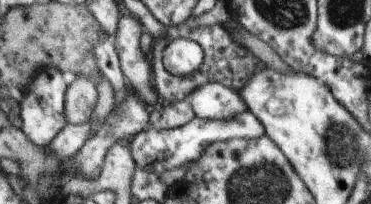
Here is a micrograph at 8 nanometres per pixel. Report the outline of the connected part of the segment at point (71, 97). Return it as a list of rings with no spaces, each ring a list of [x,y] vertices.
[[[77,76],[67,87],[65,117],[69,124],[81,125],[90,121],[97,99],[95,81]]]

